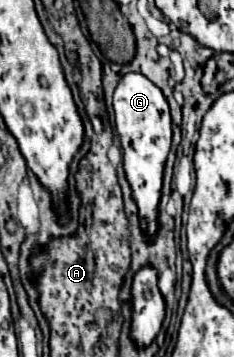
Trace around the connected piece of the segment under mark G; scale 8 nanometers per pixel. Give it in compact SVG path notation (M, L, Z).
M127 73L113 93L113 109L115 129L121 137L125 175L133 189L133 199L139 207L141 225L149 235L153 235L157 231L157 203L161 197L163 165L171 147L169 105L161 89L157 89L147 77L141 73Z

